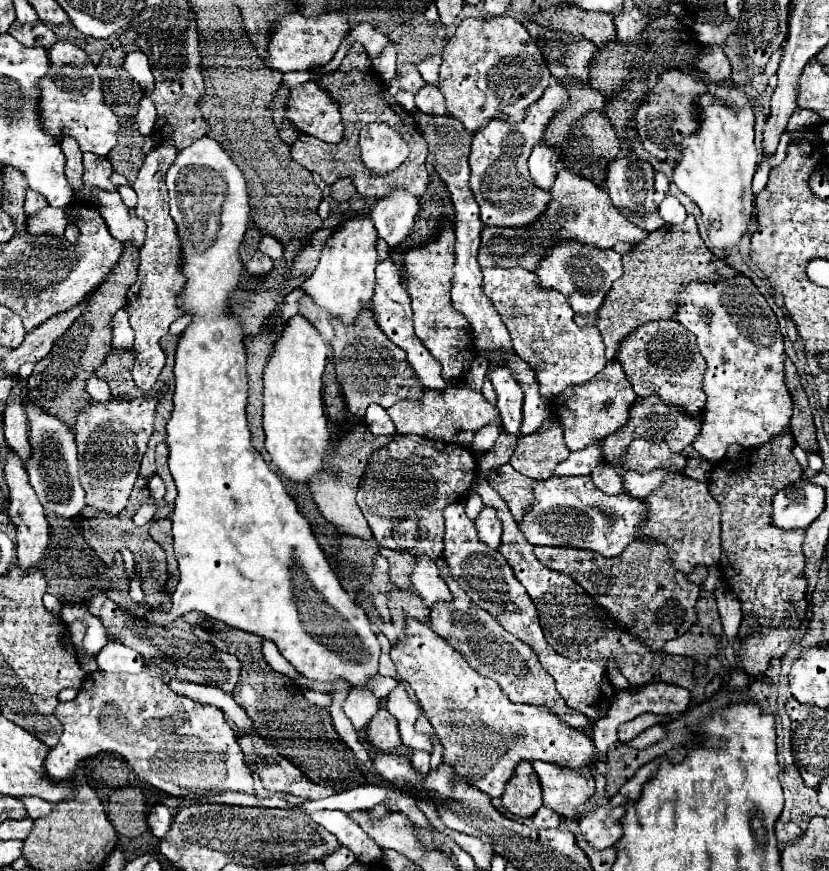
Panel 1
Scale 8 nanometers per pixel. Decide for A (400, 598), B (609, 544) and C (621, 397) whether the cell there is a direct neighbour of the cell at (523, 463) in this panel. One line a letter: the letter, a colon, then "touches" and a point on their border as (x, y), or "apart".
A: apart
B: touches (544, 479)
C: touches (562, 432)

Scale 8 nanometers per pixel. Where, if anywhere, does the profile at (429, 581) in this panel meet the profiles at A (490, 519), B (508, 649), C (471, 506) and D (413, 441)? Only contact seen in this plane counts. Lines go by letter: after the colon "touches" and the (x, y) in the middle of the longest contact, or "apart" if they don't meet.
A: apart
B: touches (446, 586)
C: apart
D: touches (427, 555)

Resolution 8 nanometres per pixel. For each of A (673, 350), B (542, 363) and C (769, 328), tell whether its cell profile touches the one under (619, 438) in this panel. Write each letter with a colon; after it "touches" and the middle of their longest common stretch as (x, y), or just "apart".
A: touches (670, 404)
B: apart
C: touches (699, 432)

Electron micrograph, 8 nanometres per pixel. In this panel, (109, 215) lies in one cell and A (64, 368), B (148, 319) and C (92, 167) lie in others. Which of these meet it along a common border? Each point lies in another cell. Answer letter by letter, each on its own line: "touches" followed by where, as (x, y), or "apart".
A: touches (133, 245)
B: touches (145, 228)
C: touches (102, 189)

